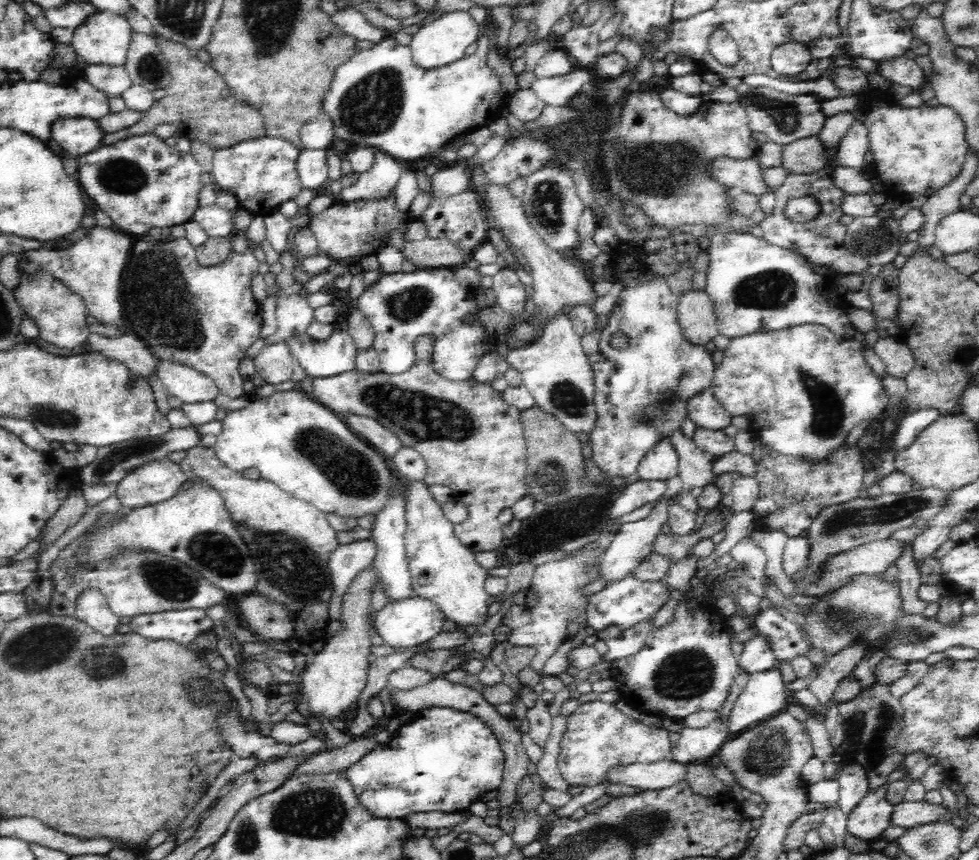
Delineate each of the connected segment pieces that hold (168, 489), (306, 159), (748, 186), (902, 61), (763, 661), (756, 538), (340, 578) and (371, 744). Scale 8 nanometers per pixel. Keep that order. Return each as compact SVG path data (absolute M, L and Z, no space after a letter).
M166 458L137 466L113 490L121 506L133 509L168 500L186 480L181 466Z
M302 149L296 160L296 171L302 189L317 191L329 182L326 150Z
M756 156L750 160L714 160L709 166L710 177L728 188L754 194L757 199L766 194L770 187L764 183L760 162Z
M903 55L887 61L877 61L879 72L892 83L910 86L920 92L920 84L928 79L925 72L914 59Z
M756 634L756 637L742 645L743 652L738 656L740 672L746 672L750 676L770 670L778 664L768 640L766 636Z
M784 530L754 531L748 537L764 550L767 562L764 568L766 576L773 578L775 584L786 597L797 595L789 577L782 568L782 555L789 536Z
M374 537L354 541L349 544L340 544L336 550L332 550L328 567L332 575L333 598L329 603L329 618L331 621L337 621L342 608L342 596L346 594L350 587L350 582L362 572L367 565L373 564L376 558L376 541Z
M376 736L360 737L352 743L334 749L328 749L312 755L302 761L292 772L291 776L308 772L343 772L355 762L358 762L365 754L368 754L379 742Z

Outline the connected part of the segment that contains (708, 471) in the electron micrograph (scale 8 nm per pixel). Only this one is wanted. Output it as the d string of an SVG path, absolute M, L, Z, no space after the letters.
M681 429L670 432L668 441L678 453L678 474L686 488L704 488L715 482L717 475L713 472L712 456L697 447L697 444L685 437Z

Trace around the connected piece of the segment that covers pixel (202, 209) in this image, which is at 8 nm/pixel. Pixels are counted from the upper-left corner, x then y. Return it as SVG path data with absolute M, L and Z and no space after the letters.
M214 203L208 206L199 206L191 220L200 223L209 237L226 238L236 232L235 213L236 209L228 210Z

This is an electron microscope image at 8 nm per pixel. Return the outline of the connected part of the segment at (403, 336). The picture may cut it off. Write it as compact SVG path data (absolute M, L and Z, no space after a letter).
M418 268L413 272L382 274L380 278L364 289L357 299L357 309L371 322L375 332L372 348L376 351L379 367L386 374L400 374L416 364L416 340L426 338L431 342L431 362L442 378L450 381L465 381L473 376L476 364L482 356L492 353L498 342L498 335L490 334L482 323L469 322L468 314L480 310L474 299L474 288L462 286L454 277L452 268Z

